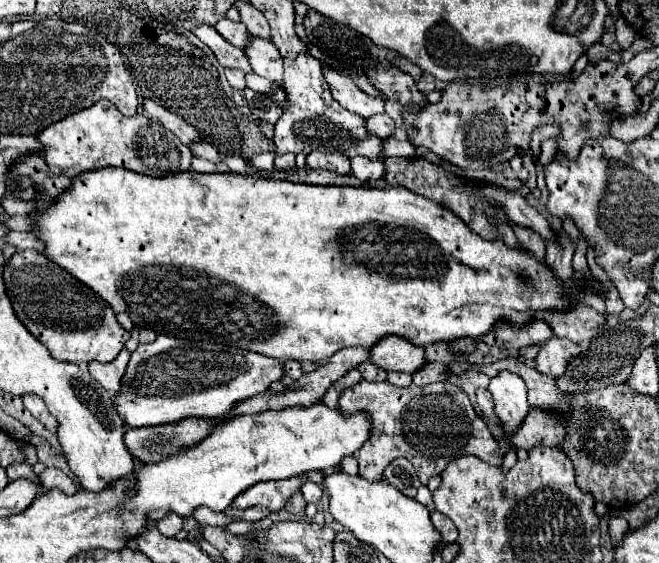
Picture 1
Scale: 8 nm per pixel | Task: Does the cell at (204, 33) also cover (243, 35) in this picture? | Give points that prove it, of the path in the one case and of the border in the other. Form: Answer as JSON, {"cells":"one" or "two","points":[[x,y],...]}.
{"cells":"two","points":[[215,27],[215,30],[229,44],[244,49]]}

